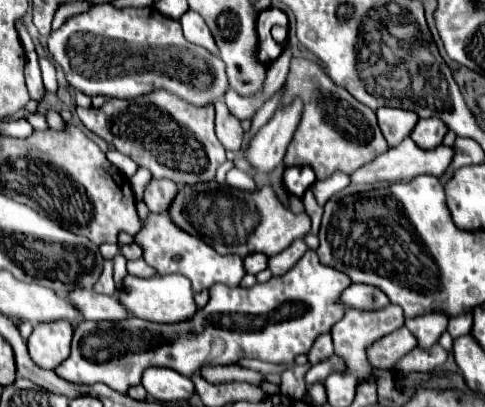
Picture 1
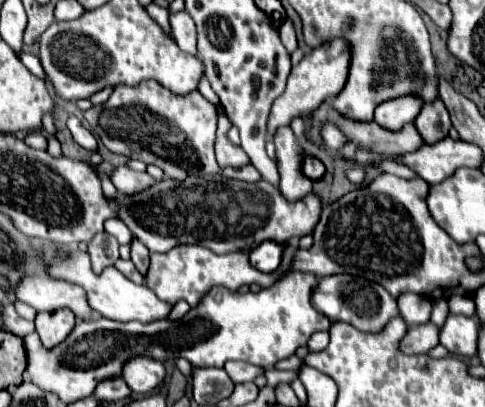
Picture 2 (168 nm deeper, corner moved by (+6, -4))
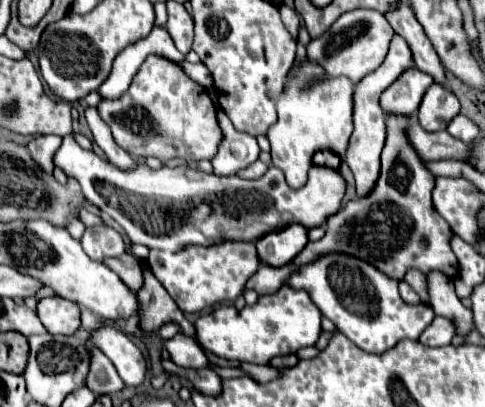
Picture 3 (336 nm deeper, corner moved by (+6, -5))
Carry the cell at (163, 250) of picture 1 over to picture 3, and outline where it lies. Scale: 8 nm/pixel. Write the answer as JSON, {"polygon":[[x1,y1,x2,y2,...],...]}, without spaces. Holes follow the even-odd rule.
{"polygon":[[221,242,211,248,185,246,185,250,177,252,151,250,147,262,155,278,183,312,201,312,219,302,233,302,245,290,245,282,259,268,255,244,251,242]]}

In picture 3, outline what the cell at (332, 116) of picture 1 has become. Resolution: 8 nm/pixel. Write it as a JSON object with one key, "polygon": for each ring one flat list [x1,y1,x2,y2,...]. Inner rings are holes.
{"polygon":[[411,122,409,130,405,132,409,134,409,144,413,146,413,150,417,150,417,154,421,154,425,162,445,160,445,158,465,160,469,156,469,146,449,136,449,132,445,130,425,132,417,122]]}

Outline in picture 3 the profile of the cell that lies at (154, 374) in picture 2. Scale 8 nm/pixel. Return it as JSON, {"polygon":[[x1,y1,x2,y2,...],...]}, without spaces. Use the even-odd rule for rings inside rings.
{"polygon":[[105,326,91,332,93,344,113,362,125,386,141,386,147,374,147,360,141,350,117,328]]}

